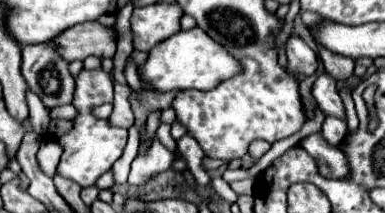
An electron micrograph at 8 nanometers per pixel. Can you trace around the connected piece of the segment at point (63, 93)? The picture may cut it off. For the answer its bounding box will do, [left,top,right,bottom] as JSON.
[22,41,74,109]

